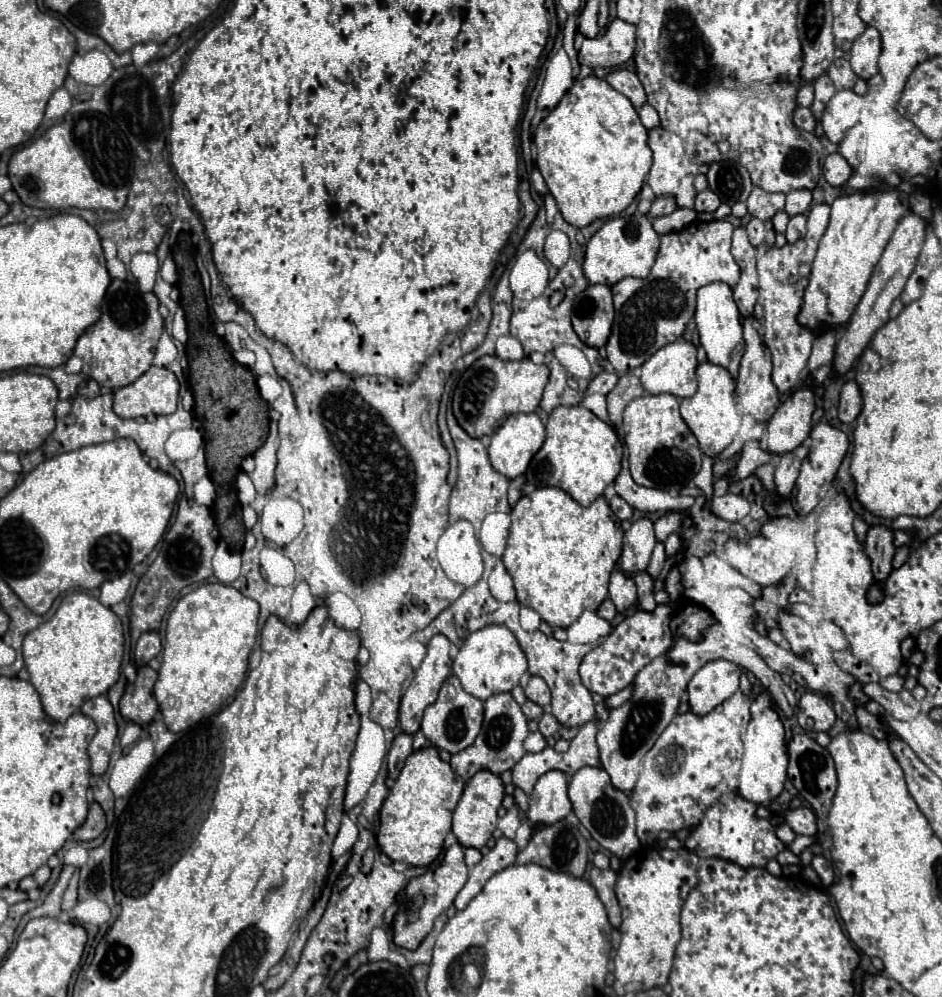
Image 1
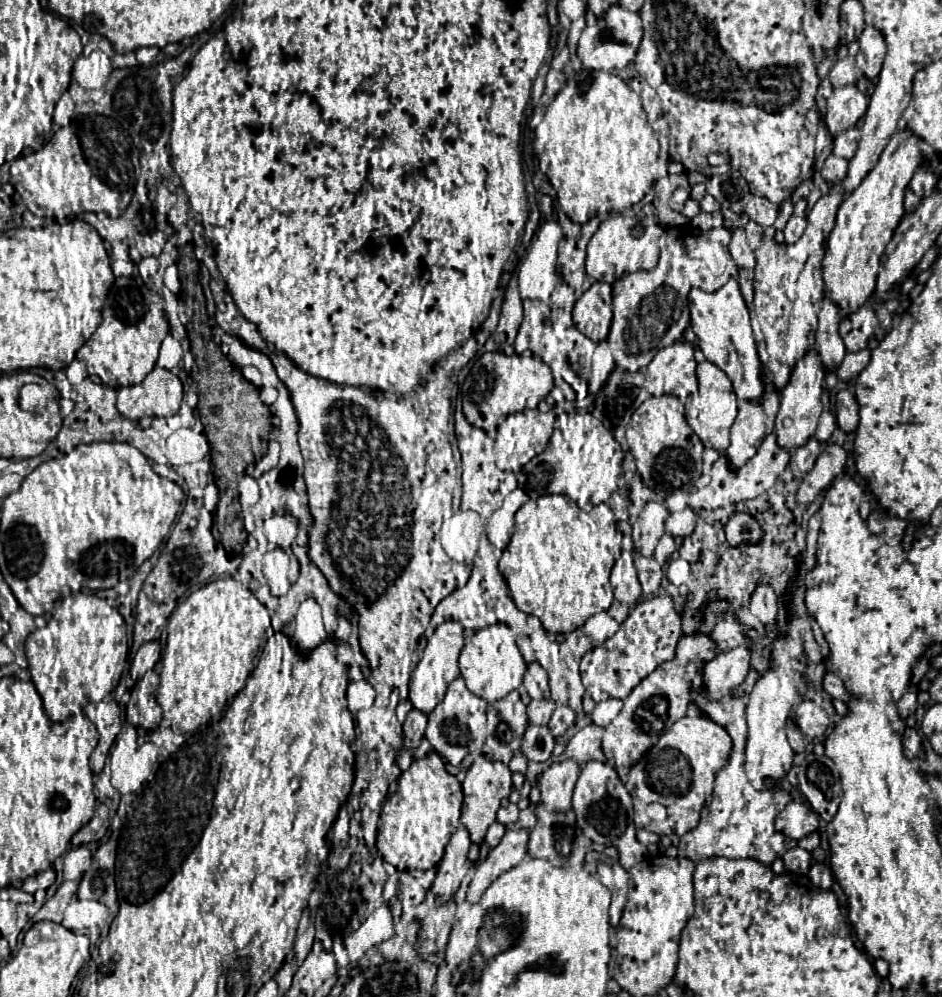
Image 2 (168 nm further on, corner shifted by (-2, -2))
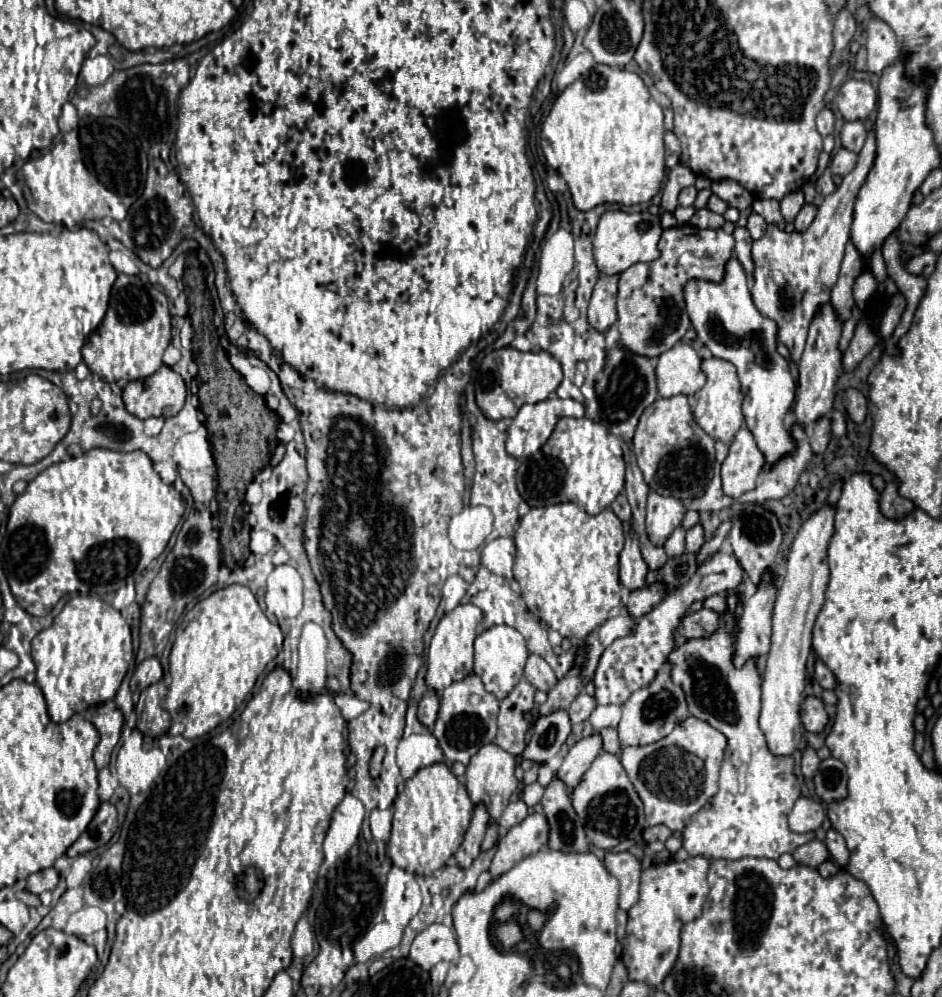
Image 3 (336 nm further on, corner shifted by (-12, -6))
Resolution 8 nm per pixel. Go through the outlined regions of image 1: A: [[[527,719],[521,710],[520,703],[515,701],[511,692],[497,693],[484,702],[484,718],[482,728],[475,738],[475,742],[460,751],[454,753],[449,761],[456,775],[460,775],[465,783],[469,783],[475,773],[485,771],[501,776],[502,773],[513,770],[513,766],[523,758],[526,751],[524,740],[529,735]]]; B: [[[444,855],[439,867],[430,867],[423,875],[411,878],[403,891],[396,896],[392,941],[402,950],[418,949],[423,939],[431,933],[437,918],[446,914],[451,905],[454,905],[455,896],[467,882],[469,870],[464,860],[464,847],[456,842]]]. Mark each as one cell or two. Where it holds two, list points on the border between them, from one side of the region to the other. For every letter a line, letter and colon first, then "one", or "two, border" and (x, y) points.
A: one
B: one

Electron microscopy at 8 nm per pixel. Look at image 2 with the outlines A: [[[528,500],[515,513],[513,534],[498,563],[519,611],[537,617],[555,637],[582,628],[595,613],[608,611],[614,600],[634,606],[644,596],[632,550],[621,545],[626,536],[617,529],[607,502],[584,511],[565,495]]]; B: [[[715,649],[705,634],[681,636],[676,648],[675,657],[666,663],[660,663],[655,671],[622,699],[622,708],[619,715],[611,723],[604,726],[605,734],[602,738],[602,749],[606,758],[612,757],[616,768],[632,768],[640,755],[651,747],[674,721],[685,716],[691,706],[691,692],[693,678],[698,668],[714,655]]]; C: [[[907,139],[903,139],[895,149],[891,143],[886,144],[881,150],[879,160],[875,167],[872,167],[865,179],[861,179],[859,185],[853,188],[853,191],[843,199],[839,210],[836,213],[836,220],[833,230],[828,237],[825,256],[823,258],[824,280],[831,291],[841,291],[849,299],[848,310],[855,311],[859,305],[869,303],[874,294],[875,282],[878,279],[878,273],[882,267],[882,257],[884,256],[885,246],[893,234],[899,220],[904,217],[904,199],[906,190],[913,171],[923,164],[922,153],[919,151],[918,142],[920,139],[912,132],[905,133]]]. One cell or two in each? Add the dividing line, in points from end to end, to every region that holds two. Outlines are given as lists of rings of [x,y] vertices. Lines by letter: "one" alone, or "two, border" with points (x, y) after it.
A: two, border (625, 548), (619, 552), (610, 568), (608, 577), (608, 582), (613, 589), (614, 599)
B: one
C: one

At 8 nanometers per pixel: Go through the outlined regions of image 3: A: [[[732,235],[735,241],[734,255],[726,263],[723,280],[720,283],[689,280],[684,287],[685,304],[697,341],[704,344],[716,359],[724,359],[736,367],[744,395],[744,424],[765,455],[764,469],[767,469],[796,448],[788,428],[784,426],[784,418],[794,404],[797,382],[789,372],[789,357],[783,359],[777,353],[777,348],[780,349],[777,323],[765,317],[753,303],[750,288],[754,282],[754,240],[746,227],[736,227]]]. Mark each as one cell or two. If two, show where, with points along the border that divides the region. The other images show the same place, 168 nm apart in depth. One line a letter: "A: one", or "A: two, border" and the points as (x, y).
A: two, border (734, 253), (742, 268), (750, 283)

